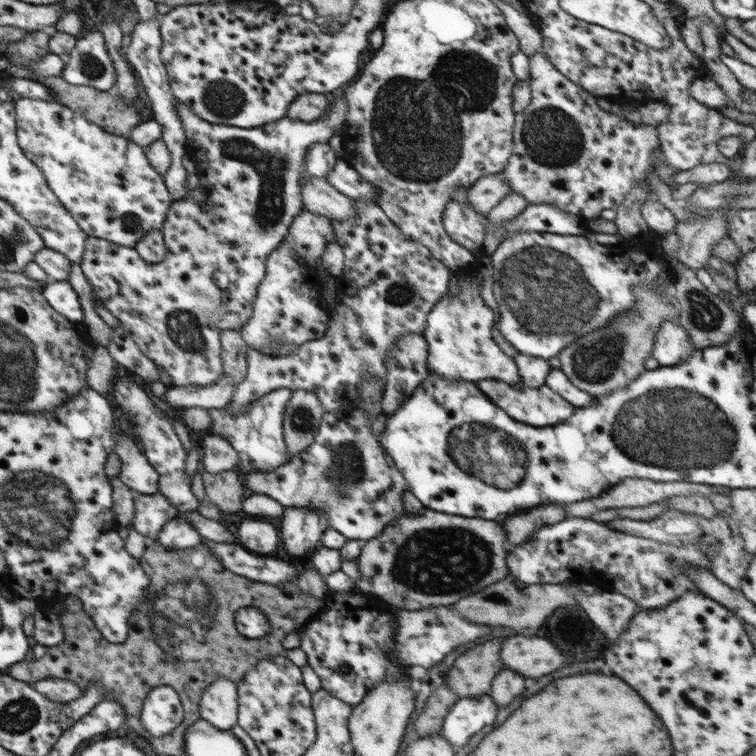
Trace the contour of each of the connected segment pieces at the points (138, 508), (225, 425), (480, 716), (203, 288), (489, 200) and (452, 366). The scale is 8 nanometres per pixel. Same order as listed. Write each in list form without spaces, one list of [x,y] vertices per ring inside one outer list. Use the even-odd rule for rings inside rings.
[[[132,491],[135,512],[130,524],[131,528],[153,542],[164,524],[180,514],[179,508],[159,491],[157,494],[141,494]]]
[[[277,389],[264,397],[252,401],[250,408],[244,410],[244,414],[230,414],[220,409],[210,409],[209,416],[212,420],[211,428],[208,433],[214,436],[224,436],[236,450],[240,461],[236,469],[248,476],[249,473],[268,472],[276,470],[278,466],[290,462],[291,456],[288,455],[286,443],[284,443],[283,417],[291,399],[292,392],[289,389]]]
[[[489,694],[470,698],[458,698],[453,708],[448,711],[440,734],[456,749],[482,730],[484,726],[496,720],[497,704]]]
[[[344,96],[336,97],[330,103],[328,111],[322,115],[322,118],[316,121],[310,121],[305,123],[302,121],[292,120],[285,116],[278,121],[269,122],[267,125],[251,129],[241,129],[238,127],[221,125],[208,122],[207,119],[200,118],[191,106],[176,102],[176,111],[182,119],[184,125],[184,131],[186,131],[186,137],[188,137],[187,147],[188,153],[193,154],[198,160],[197,173],[200,176],[199,188],[195,189],[187,200],[180,200],[176,202],[174,207],[169,212],[167,222],[163,228],[163,240],[167,248],[167,253],[164,258],[157,263],[141,262],[137,258],[136,250],[126,246],[116,245],[115,242],[109,242],[107,240],[89,237],[87,239],[86,252],[83,254],[83,260],[80,262],[80,266],[84,276],[90,281],[93,286],[94,297],[98,300],[99,304],[103,304],[106,310],[109,310],[118,320],[126,326],[126,330],[132,334],[134,343],[139,350],[151,359],[158,368],[160,368],[165,374],[171,376],[175,387],[184,386],[214,386],[215,383],[225,376],[220,348],[220,333],[226,329],[240,330],[252,316],[253,302],[257,296],[264,278],[264,266],[265,260],[268,255],[276,249],[276,247],[284,240],[286,240],[289,234],[290,224],[292,220],[302,212],[304,206],[302,206],[302,188],[300,188],[300,179],[302,179],[302,171],[305,170],[305,153],[313,146],[313,144],[326,144],[332,136],[336,135],[338,130],[344,128],[346,122],[346,114],[348,114],[348,103]]]
[[[503,171],[484,175],[468,190],[468,201],[478,213],[488,214],[504,196],[510,193],[508,179],[504,179]]]
[[[473,283],[462,287],[454,295],[442,295],[428,313],[424,338],[428,344],[427,370],[429,374],[447,380],[478,383],[483,379],[497,379],[522,389],[514,358],[507,356],[495,343],[490,332],[496,314],[488,307]]]

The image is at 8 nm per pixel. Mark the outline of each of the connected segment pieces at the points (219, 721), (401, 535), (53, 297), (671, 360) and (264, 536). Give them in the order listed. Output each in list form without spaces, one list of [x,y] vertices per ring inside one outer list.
[[[218,677],[203,690],[201,718],[220,730],[230,731],[237,724],[237,698],[237,684],[226,677]]]
[[[428,507],[416,513],[404,510],[380,534],[365,541],[356,562],[360,577],[353,586],[409,611],[452,605],[508,576],[506,555],[510,548],[500,521],[452,516]]]
[[[67,280],[50,281],[42,290],[51,306],[64,318],[71,319],[72,322],[82,322],[84,318],[82,304],[78,300],[78,294],[74,292],[74,288]]]
[[[664,319],[656,331],[656,340],[651,358],[662,366],[674,366],[693,356],[695,350],[689,342],[690,336],[676,320]]]
[[[244,520],[238,529],[238,544],[258,555],[270,556],[278,548],[278,528],[268,522]]]

